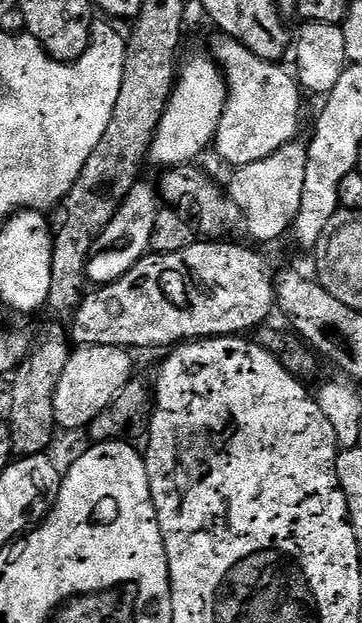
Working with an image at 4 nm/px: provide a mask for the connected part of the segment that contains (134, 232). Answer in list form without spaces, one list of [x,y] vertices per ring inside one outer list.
[[[138,182],[130,190],[130,194],[122,202],[116,216],[102,230],[102,234],[94,242],[92,253],[88,259],[87,279],[93,280],[93,285],[113,284],[122,274],[129,272],[133,266],[149,255],[154,234],[154,218],[160,211],[162,204],[158,199],[158,192],[145,182]]]

